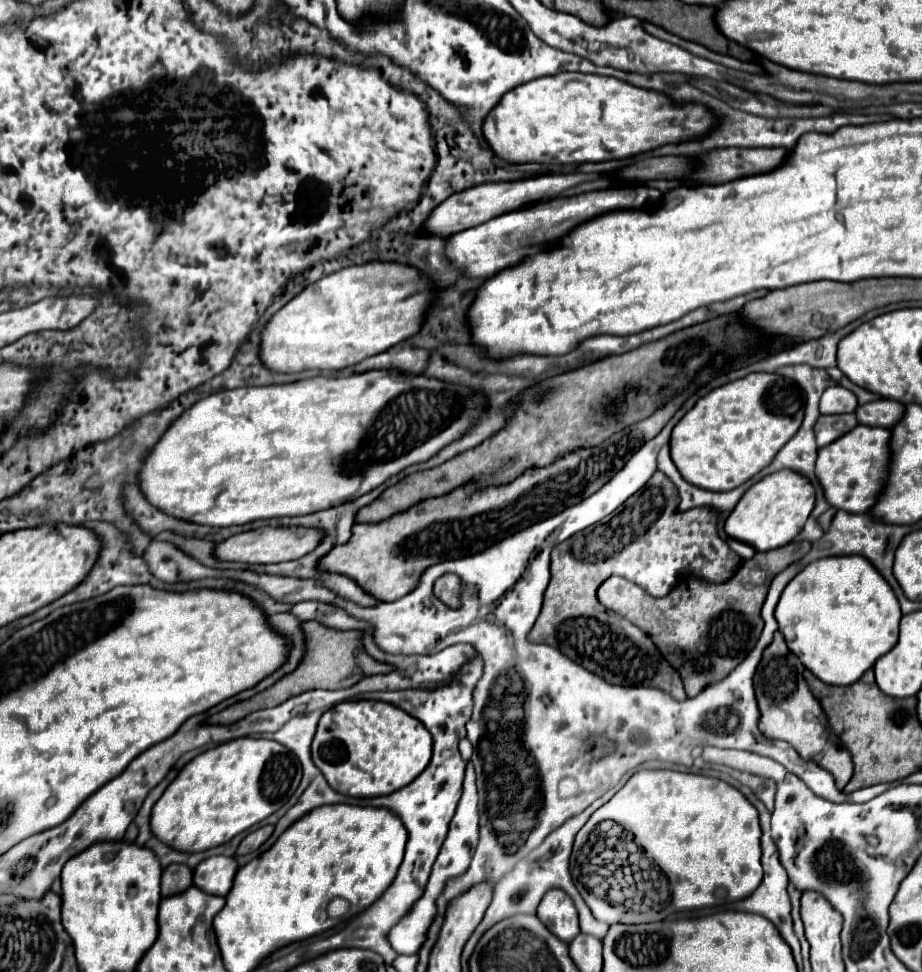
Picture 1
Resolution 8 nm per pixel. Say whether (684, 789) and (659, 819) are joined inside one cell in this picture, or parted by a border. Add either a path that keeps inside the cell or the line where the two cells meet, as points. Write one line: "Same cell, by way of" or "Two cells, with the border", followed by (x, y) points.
Same cell, by way of (678, 801), (669, 806)

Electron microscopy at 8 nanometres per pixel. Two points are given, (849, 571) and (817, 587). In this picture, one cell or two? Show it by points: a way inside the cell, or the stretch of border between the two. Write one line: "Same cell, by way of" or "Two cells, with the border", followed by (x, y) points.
Same cell, by way of (832, 579)

